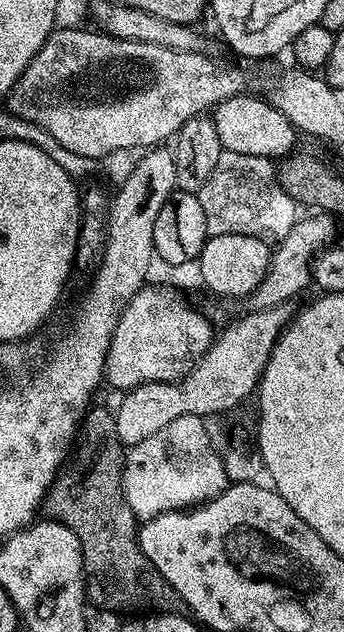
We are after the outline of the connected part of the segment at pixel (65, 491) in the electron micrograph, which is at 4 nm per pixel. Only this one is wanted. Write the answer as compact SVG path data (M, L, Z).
M90 408L81 422L75 460L68 466L69 473L68 469L58 473L47 491L44 508L49 508L48 516L52 520L75 531L81 544L81 554L85 556L88 580L101 585L105 592L104 604L108 608L114 611L141 609L137 611L184 614L185 601L179 591L163 579L161 572L141 550L139 522L123 491L126 452L126 446L122 445L115 431L114 410Z

